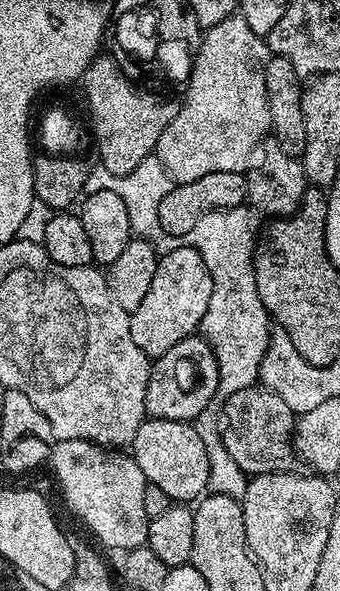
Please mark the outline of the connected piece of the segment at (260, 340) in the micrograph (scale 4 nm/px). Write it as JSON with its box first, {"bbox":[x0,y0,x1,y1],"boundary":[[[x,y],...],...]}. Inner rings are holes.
{"bbox":[184,204,274,395],"boundary":[[[247,204],[216,210],[199,219],[194,229],[184,237],[186,245],[193,245],[200,252],[206,271],[210,271],[210,307],[206,307],[206,315],[202,315],[198,333],[216,352],[220,368],[219,392],[224,395],[257,384],[260,364],[274,330],[268,308],[258,295],[252,262],[252,256],[256,253],[258,224],[251,212],[253,210]]]}

